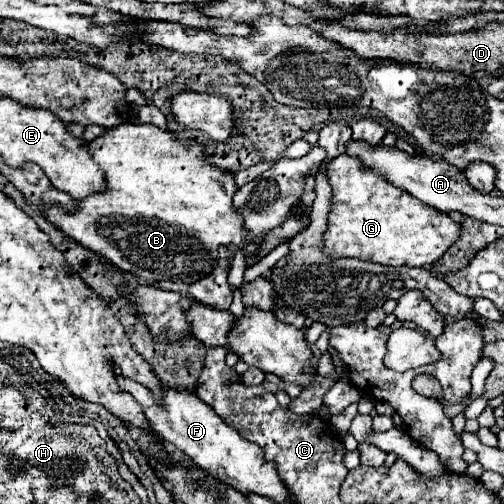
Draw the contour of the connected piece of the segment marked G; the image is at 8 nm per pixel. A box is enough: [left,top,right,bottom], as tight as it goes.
[322,154,460,266]

